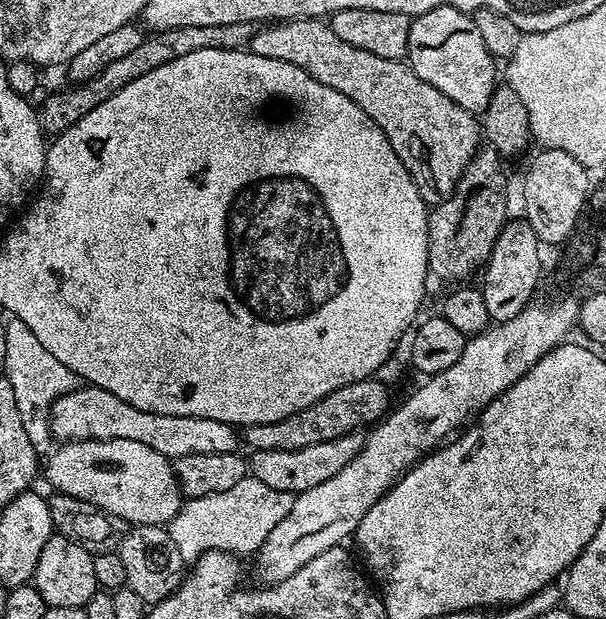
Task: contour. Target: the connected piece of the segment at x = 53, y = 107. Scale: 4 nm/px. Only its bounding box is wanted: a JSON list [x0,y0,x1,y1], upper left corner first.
[39,23,257,137]

